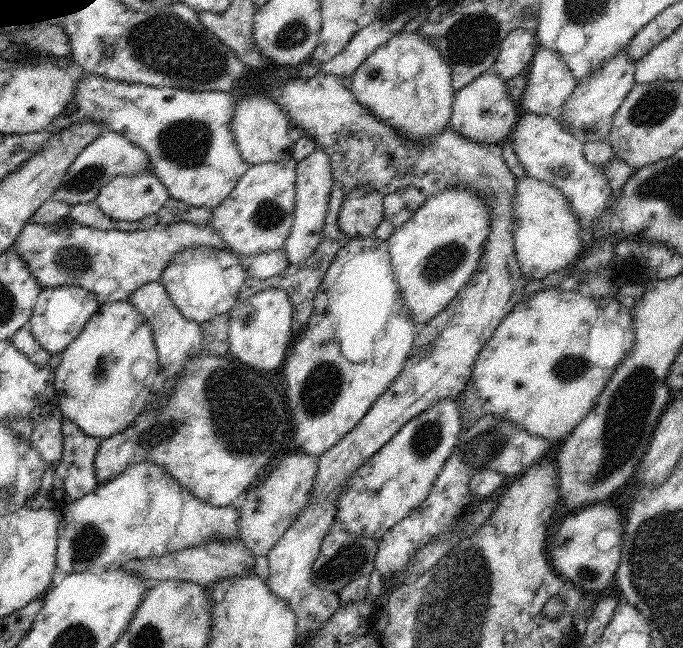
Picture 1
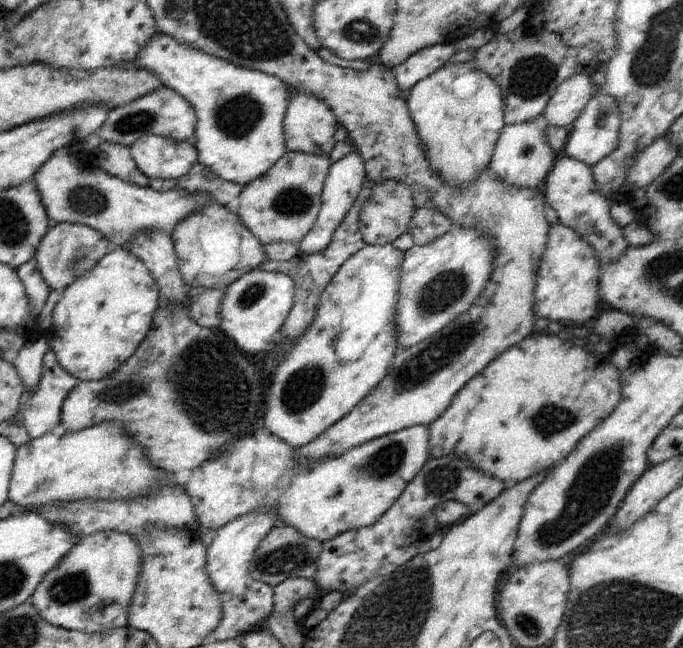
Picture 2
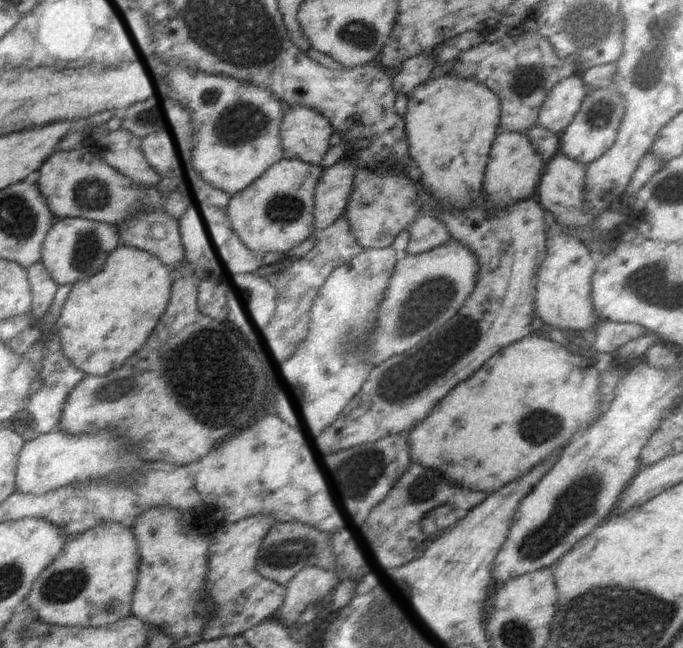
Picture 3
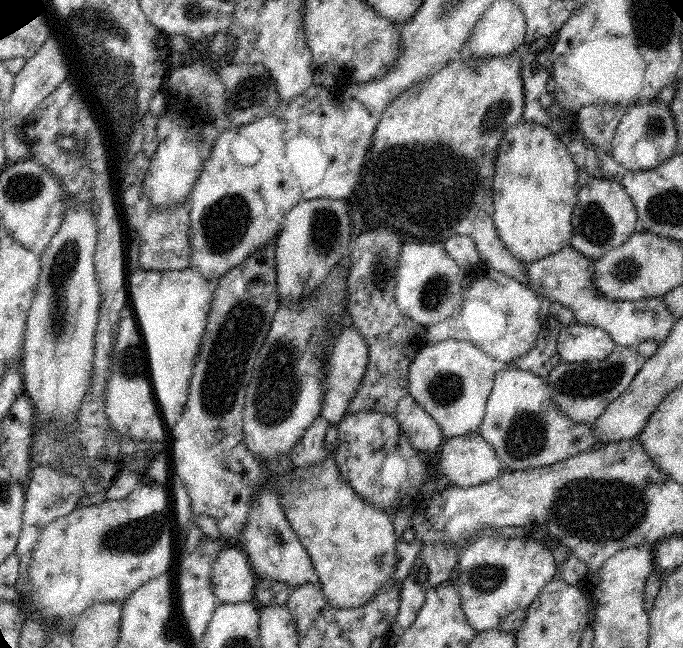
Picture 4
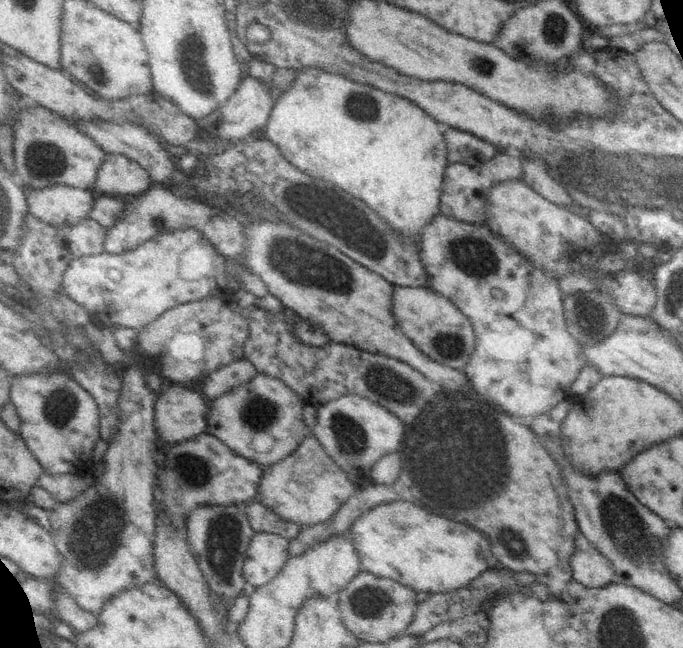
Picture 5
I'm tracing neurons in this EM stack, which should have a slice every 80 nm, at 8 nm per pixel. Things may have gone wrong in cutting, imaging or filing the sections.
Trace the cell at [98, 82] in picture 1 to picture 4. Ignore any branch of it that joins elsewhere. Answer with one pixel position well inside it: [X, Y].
[523, 425]

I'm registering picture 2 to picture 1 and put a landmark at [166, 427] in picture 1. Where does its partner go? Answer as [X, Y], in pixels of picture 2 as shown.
[147, 385]

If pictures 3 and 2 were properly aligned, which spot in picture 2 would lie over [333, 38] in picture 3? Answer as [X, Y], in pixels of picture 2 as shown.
[338, 35]

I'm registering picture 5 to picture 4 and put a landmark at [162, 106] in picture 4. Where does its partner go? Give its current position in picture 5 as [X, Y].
[598, 226]

